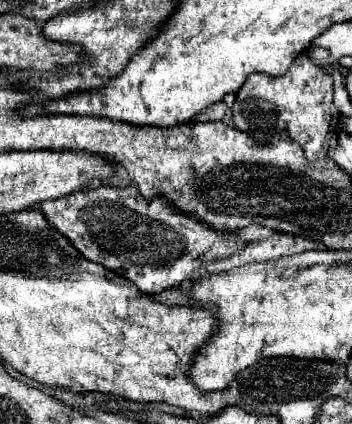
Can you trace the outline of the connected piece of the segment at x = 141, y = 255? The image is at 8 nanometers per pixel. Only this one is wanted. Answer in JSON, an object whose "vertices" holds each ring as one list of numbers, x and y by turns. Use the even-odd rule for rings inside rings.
{"vertices":[[99,186,99,188,83,188,79,192,73,192,69,196,61,196,57,200,43,202,39,210,47,216,47,220,65,234,71,244,91,262,97,262,119,276,131,280,135,286,139,286,143,292,153,294,161,292,171,286,181,286,187,282,199,266,207,264,209,260,227,258,233,252,237,252,243,244,235,240,233,232,217,232,207,228,205,224,197,222,195,218,189,218,169,206,163,198,145,200,135,186,127,188,111,188,111,186]]}

